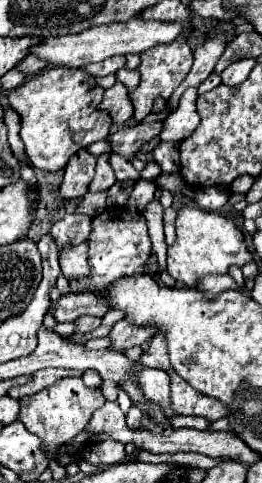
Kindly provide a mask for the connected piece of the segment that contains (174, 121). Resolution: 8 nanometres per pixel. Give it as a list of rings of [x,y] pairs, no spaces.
[[[190,86],[184,90],[180,98],[180,106],[170,112],[170,116],[162,122],[162,132],[160,140],[170,140],[170,142],[180,142],[196,130],[200,124],[200,116],[196,112],[196,98],[198,98],[198,88]]]

